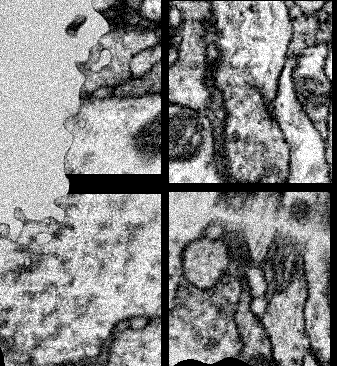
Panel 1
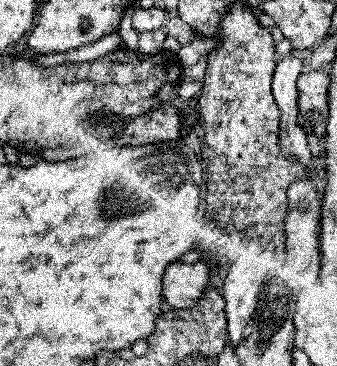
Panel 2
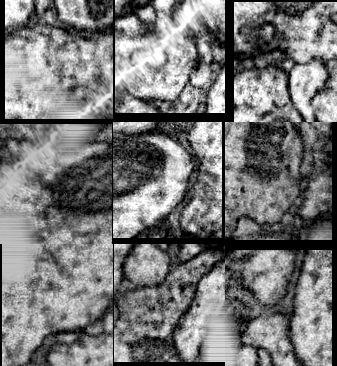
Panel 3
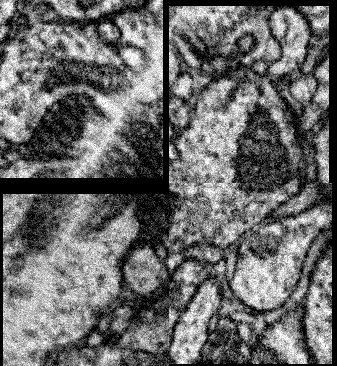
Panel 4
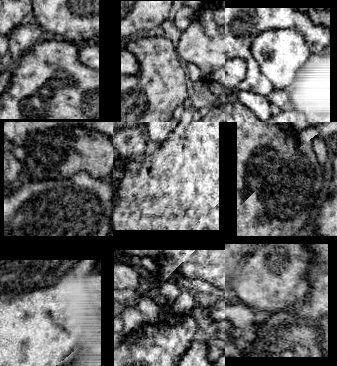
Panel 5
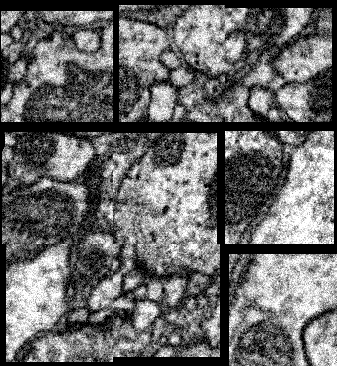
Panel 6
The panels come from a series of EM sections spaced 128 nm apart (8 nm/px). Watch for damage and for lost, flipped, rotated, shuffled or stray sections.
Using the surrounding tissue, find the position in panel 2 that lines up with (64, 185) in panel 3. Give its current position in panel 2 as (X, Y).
(80, 207)

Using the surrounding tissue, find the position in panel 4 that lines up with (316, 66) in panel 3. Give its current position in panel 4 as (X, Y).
(295, 56)

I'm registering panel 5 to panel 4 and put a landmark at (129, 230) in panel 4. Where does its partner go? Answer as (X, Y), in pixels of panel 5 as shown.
(119, 257)

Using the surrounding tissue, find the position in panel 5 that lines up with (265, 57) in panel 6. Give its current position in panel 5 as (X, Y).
(264, 82)

